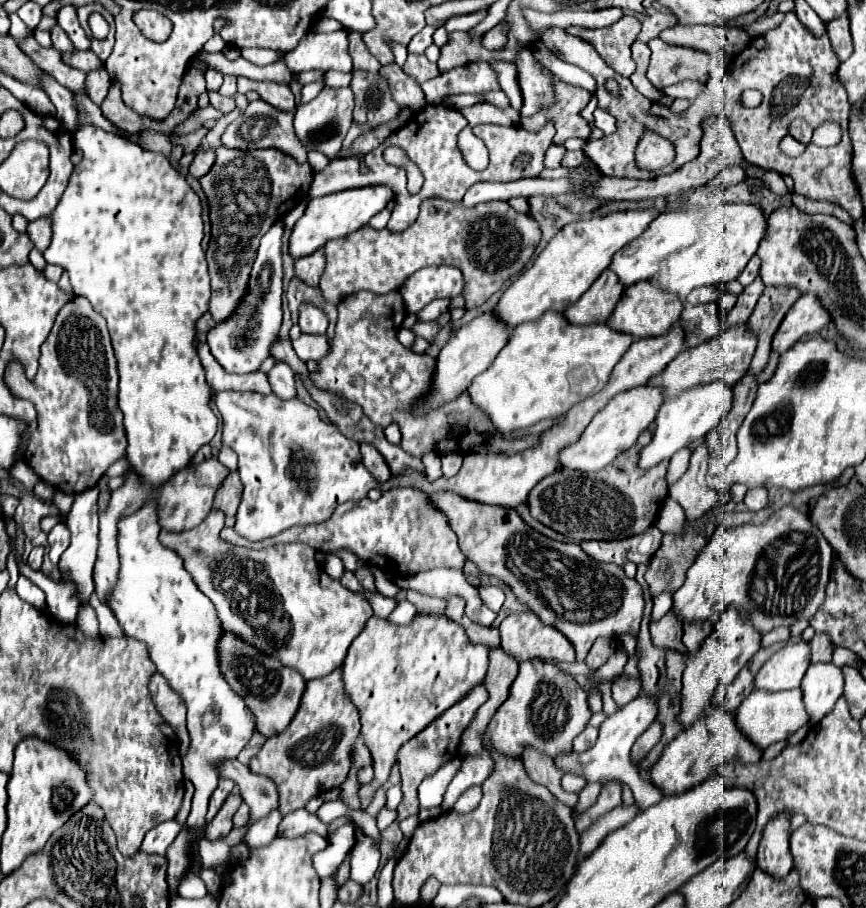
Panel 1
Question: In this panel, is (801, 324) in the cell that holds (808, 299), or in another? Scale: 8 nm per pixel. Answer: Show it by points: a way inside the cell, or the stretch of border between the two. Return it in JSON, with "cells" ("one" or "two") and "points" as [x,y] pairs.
{"cells":"one","points":[[803,322]]}

